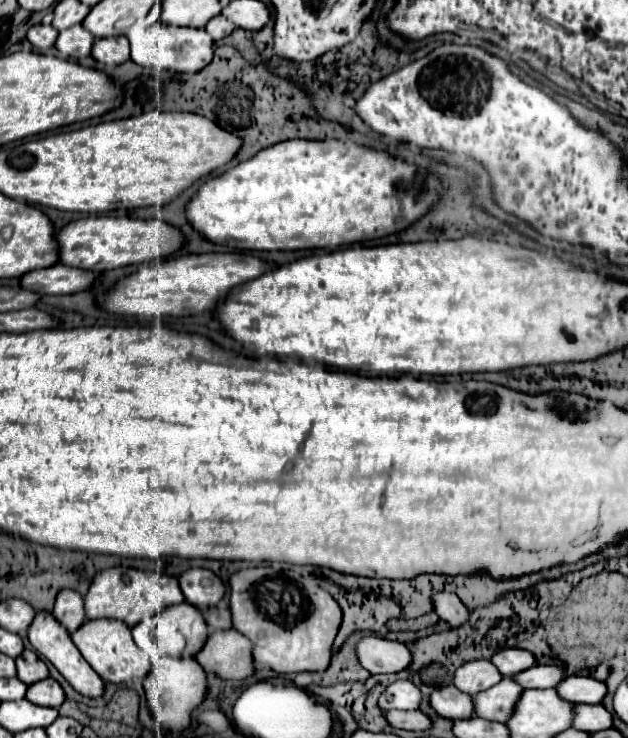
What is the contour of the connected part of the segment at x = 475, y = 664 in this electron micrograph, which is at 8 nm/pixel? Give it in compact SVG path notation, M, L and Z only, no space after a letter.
M469 661L455 671L453 685L469 695L477 695L497 685L501 679L503 675L491 665L491 661Z

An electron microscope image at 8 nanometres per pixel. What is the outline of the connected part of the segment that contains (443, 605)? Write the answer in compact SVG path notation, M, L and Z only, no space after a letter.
M439 593L437 599L433 599L433 601L437 601L435 613L443 621L447 621L451 627L461 627L463 623L467 623L469 611L463 603L459 603L459 599L453 593Z

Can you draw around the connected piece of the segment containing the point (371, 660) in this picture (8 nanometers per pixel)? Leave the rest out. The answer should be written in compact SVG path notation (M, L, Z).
M375 635L357 643L357 655L361 665L373 675L399 673L411 665L411 651L403 643Z

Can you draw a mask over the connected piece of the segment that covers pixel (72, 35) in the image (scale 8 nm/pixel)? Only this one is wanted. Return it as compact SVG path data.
M75 25L75 27L59 33L59 39L57 39L55 47L63 57L81 59L81 57L91 55L93 41L95 41L95 37L87 29L83 29L81 25Z

